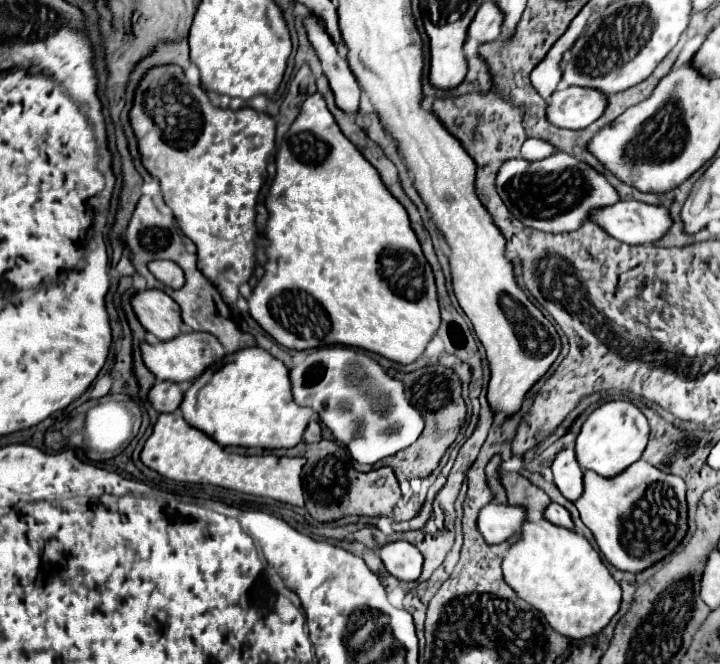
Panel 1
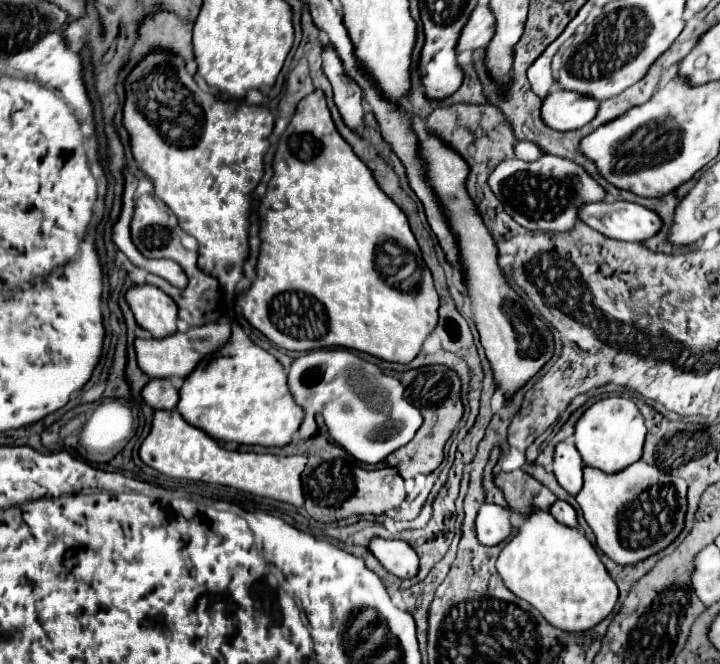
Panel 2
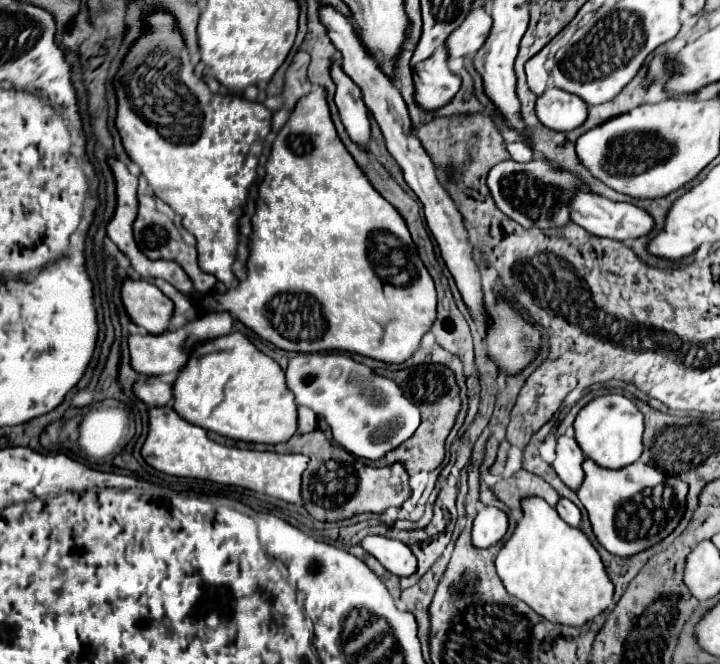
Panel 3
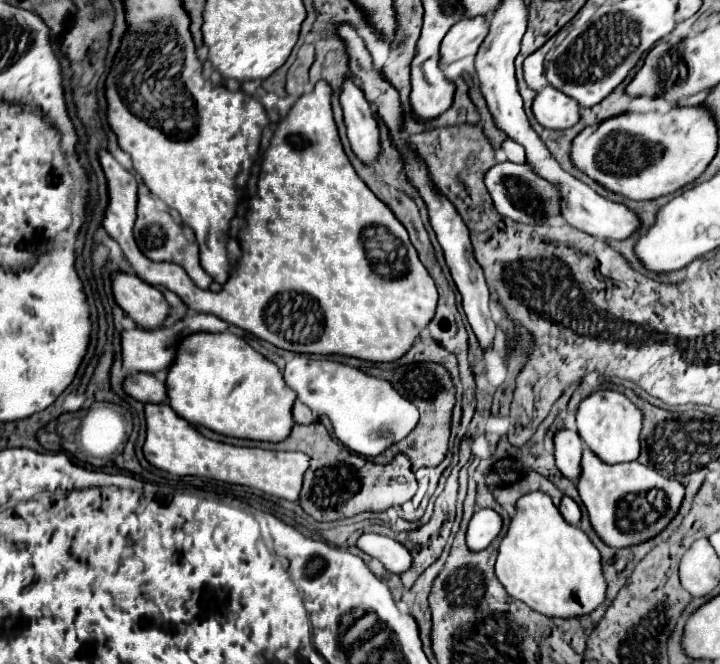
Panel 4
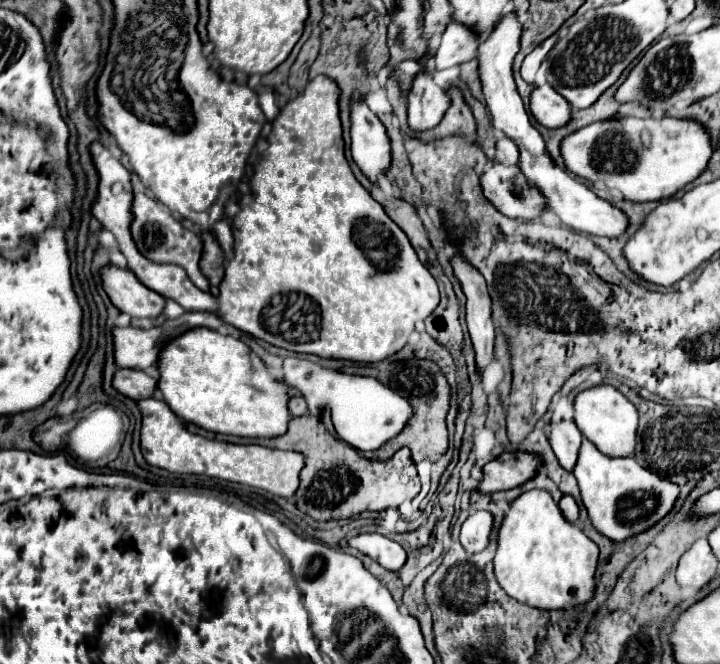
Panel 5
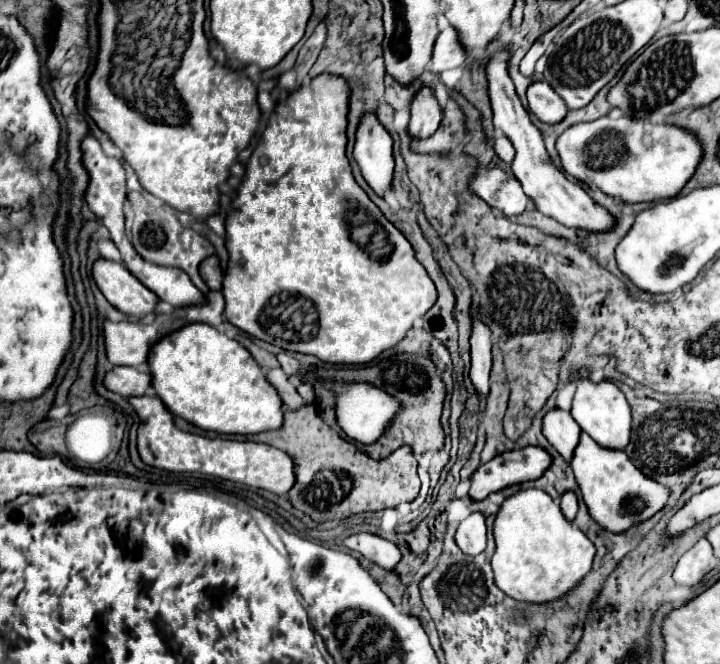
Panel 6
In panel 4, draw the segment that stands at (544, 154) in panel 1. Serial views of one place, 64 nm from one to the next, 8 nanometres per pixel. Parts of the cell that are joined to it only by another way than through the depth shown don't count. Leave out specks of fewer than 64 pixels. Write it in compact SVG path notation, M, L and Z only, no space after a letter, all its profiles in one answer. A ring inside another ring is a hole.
M506 140L506 142L502 144L502 150L506 152L506 156L508 156L510 162L516 162L516 164L524 164L524 162L526 162L524 146L522 146L522 144L516 144L514 140Z

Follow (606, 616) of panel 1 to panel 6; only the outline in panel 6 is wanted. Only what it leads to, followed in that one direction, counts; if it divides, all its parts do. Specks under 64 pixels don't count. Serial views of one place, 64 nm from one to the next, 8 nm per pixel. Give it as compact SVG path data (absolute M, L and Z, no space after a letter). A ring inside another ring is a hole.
M530 488L504 500L494 522L496 552L492 556L492 570L496 586L510 598L520 602L552 602L576 586L592 570L596 546L582 534L582 530L568 522L560 506L548 492Z

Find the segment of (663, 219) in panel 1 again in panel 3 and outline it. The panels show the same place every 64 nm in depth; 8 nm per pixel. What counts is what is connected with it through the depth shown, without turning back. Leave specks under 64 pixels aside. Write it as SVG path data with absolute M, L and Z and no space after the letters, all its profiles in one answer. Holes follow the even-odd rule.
M578 190L576 196L572 198L570 218L572 218L572 222L586 228L594 236L612 238L612 240L620 240L620 242L636 240L636 238L646 236L646 234L650 234L654 230L652 216L648 216L648 212L644 212L642 208L638 208L638 206L634 206L630 202L612 202L612 200L602 198L598 194L594 194L594 192L588 192L588 190Z

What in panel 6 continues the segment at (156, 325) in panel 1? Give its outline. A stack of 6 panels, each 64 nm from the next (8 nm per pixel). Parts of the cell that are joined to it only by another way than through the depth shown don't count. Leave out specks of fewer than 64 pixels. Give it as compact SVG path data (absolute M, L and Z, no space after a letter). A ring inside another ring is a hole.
M100 258L92 268L94 280L106 300L126 316L144 318L156 312L158 296L132 276L120 262Z

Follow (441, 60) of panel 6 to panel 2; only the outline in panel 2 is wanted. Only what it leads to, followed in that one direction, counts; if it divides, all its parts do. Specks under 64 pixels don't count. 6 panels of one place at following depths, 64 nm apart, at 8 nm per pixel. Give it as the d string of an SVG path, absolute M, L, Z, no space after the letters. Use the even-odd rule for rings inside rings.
M478 6L472 12L468 24L464 26L456 48L458 48L458 52L462 52L466 48L472 48L472 50L482 48L492 40L494 32L496 32L496 18L492 16L490 6Z

